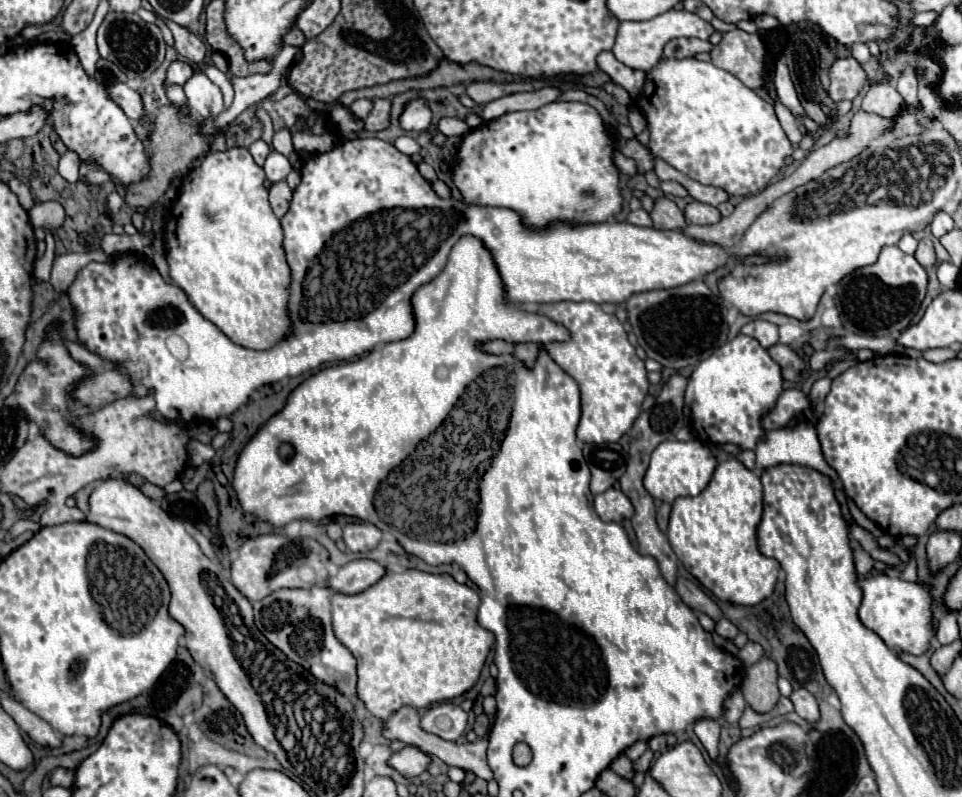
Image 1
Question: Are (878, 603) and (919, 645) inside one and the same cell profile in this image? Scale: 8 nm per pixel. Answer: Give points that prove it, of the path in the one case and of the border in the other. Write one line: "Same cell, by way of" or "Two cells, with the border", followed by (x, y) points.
Same cell, by way of (878, 611), (910, 628)

